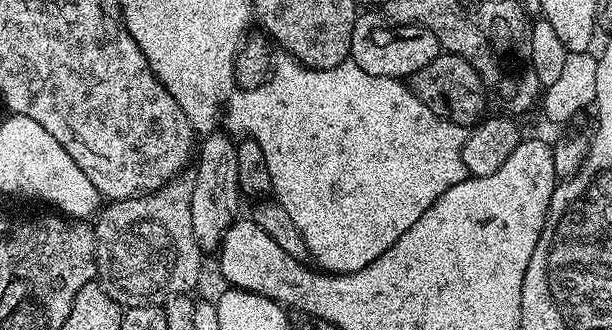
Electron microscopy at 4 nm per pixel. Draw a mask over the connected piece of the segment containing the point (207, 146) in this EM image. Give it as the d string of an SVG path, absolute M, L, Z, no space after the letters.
M215 131L207 134L199 144L199 151L195 160L195 173L192 173L192 200L191 200L191 220L194 237L203 250L215 250L221 244L223 234L230 229L239 218L240 199L242 192L239 187L239 167L236 164L237 146L233 138L222 131Z

